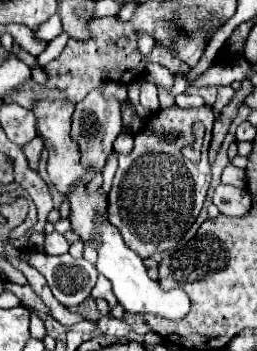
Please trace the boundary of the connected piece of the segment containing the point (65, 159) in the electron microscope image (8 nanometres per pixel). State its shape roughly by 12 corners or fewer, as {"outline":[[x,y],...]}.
{"outline":[[37,102],[37,132],[51,146],[47,172],[67,196],[81,182],[69,138],[73,104]]}

